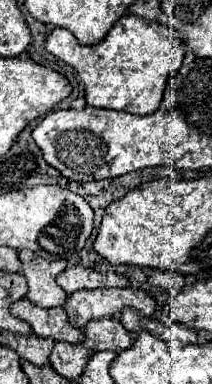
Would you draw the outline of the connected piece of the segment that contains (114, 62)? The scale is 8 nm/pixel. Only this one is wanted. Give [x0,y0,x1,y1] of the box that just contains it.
[46,16,186,116]

